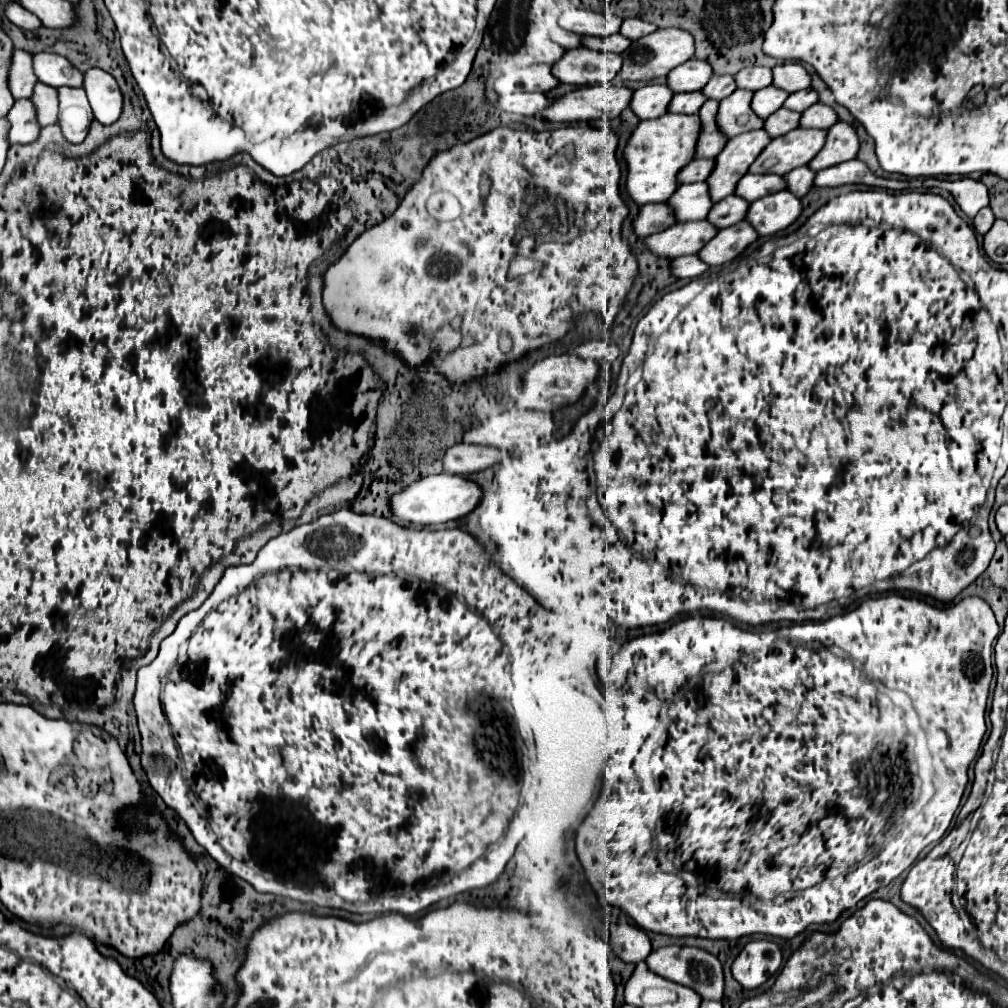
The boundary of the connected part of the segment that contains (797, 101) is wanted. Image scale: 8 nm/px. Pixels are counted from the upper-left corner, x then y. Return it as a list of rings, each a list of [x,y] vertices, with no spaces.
[[[804,89],[804,91],[796,91],[788,97],[788,101],[784,103],[784,107],[792,109],[792,111],[806,111],[808,107],[812,107],[814,103],[818,103],[818,93],[814,89]]]

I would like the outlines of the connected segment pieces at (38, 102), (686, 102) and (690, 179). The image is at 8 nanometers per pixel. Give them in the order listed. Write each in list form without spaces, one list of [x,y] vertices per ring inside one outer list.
[[[36,83],[32,103],[38,107],[42,127],[58,121],[58,91],[54,87],[44,85],[44,83]]]
[[[700,91],[694,93],[676,93],[672,99],[672,107],[668,111],[672,113],[698,113],[704,105],[706,95]]]
[[[694,159],[690,165],[686,165],[684,171],[680,171],[680,183],[696,183],[706,181],[714,169],[714,159]]]

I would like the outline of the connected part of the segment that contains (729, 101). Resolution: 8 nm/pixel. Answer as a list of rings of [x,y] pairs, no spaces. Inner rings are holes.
[[[736,89],[736,93],[720,101],[718,127],[726,133],[726,137],[736,137],[740,133],[764,127],[764,119],[760,119],[750,107],[752,95],[754,93],[748,89]]]

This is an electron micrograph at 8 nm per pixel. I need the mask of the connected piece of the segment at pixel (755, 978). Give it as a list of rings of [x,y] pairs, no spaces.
[[[750,941],[732,963],[732,975],[744,989],[764,985],[782,965],[782,951],[774,941]]]

